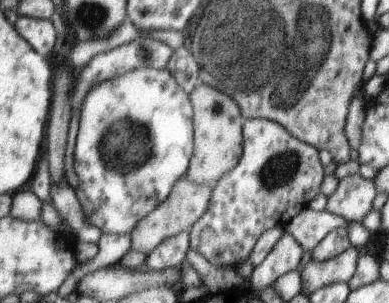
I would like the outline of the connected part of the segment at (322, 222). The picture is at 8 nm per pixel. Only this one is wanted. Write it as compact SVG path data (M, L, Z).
M308 208L296 214L282 228L304 252L314 250L324 237L338 227L346 227L346 221L326 210L314 211Z

